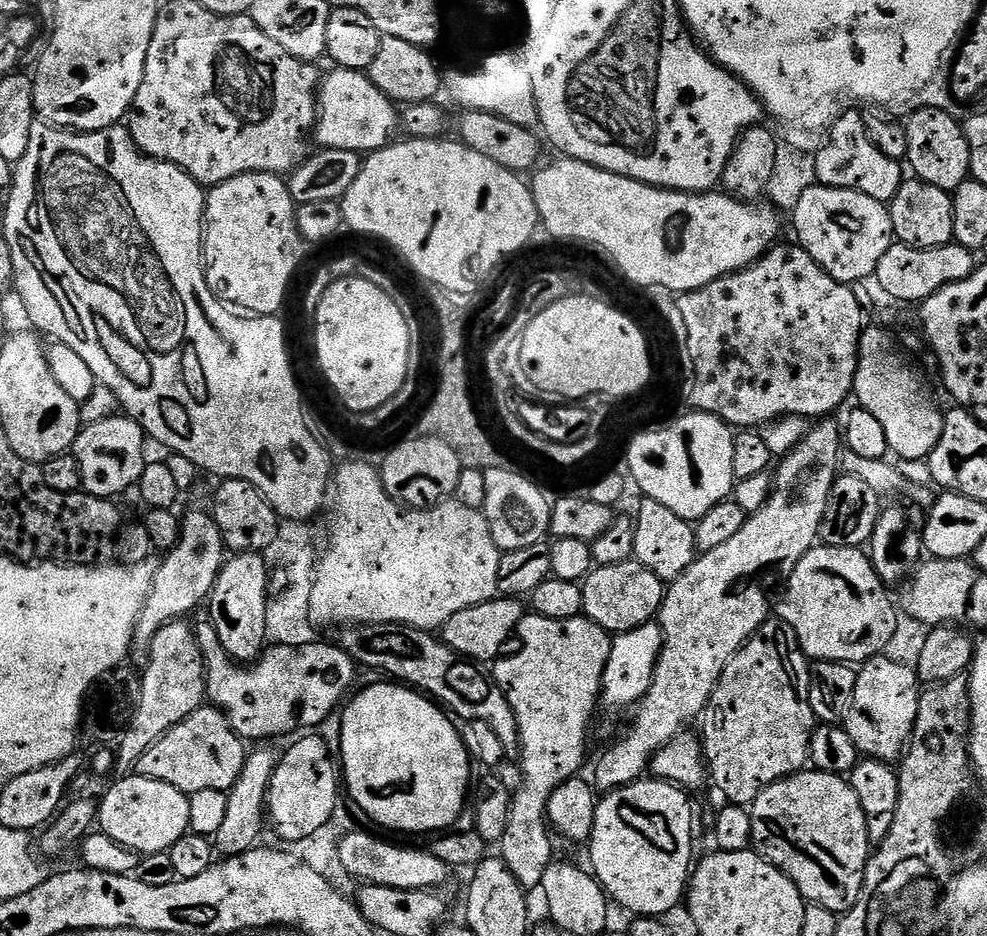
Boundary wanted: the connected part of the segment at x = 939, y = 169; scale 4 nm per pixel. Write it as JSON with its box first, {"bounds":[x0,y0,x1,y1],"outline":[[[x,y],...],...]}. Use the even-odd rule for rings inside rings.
{"bounds":[907,108,970,194],"outline":[[[923,108],[907,117],[908,159],[907,167],[913,168],[915,179],[925,180],[930,186],[938,186],[949,194],[956,191],[962,182],[969,179],[970,146],[966,142],[966,134],[961,121],[950,112],[937,108]]]}

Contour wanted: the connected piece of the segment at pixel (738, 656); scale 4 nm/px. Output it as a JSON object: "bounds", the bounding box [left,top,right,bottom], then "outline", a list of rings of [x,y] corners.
{"bounds":[702,618,818,806],"outline":[[[769,618],[764,625],[737,650],[722,670],[714,686],[708,705],[704,708],[704,736],[702,751],[710,780],[732,806],[748,806],[754,798],[774,782],[805,771],[810,757],[812,733],[818,727],[816,715],[812,713],[808,690],[810,687],[810,661],[800,648],[794,630],[786,621]]]}

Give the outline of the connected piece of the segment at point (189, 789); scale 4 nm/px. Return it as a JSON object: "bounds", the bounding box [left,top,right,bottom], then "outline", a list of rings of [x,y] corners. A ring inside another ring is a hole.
{"bounds":[135,706,246,794],"outline":[[[201,706],[180,724],[174,725],[136,763],[135,771],[151,780],[161,780],[179,792],[191,794],[198,790],[228,793],[238,781],[246,757],[245,741],[232,729],[228,717],[215,706]]]}

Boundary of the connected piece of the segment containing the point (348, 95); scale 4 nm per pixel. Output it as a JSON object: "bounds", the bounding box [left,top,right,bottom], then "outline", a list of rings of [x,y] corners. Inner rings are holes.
{"bounds":[314,66,398,154],"outline":[[[339,66],[331,69],[329,76],[321,79],[318,95],[316,98],[316,126],[314,129],[314,140],[320,148],[333,148],[334,150],[350,150],[361,154],[371,154],[379,148],[386,148],[393,143],[395,132],[398,132],[398,108],[394,101],[364,72],[355,72],[349,68]]]}

